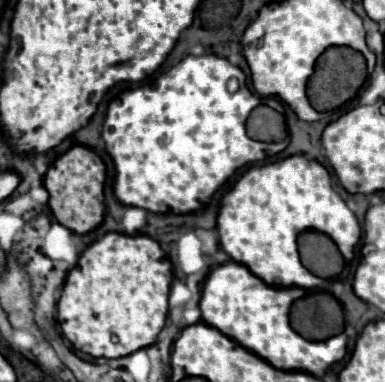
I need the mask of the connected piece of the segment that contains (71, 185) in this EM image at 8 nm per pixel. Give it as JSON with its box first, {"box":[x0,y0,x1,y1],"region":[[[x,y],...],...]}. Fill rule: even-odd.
{"box":[45,146,105,234],"region":[[[73,146],[45,174],[45,190],[49,192],[49,210],[59,224],[65,228],[87,234],[103,222],[105,214],[105,164],[103,160],[87,146]]]}

